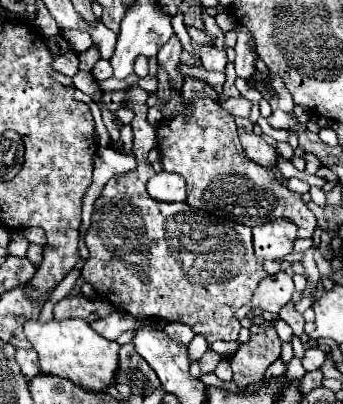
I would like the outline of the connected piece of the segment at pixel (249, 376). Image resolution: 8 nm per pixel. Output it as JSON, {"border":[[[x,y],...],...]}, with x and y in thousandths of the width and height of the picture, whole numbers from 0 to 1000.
{"border":[[[781,812],[764,837],[735,832],[717,851],[700,851],[688,876],[671,886],[682,916],[682,946],[717,960],[741,946],[741,921],[776,921],[776,911],[816,886],[822,842],[799,812]]]}

